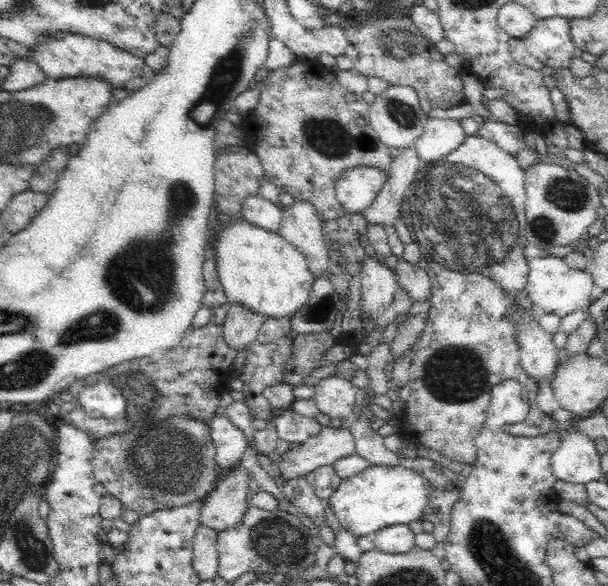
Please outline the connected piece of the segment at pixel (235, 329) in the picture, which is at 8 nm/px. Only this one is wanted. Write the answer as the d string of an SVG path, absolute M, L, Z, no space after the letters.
M239 303L230 304L222 324L226 343L237 351L246 349L259 334L259 328L265 319L263 315L245 306L240 306Z

